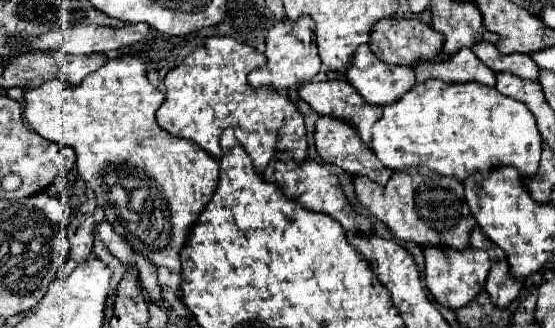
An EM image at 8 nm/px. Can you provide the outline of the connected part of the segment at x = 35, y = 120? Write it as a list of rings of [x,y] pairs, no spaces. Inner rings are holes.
[[[123,57],[107,61],[107,65],[87,75],[79,85],[51,79],[37,89],[25,91],[25,119],[41,137],[75,149],[81,179],[95,191],[97,203],[103,207],[105,217],[111,219],[113,229],[123,235],[137,253],[159,267],[181,273],[181,249],[187,245],[195,221],[217,189],[219,163],[195,143],[167,135],[167,131],[157,125],[155,111],[165,101],[165,95],[153,87],[145,75],[145,65],[139,59]]]

